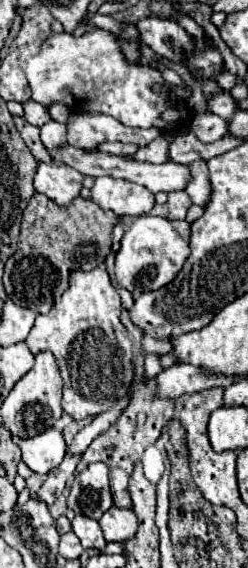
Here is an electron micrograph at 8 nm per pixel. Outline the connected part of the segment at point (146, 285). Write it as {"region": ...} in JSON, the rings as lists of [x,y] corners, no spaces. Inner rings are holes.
{"region":[[[143,214],[129,226],[129,230],[121,238],[121,248],[115,258],[117,284],[121,288],[127,288],[135,298],[143,292],[159,290],[177,276],[189,254],[189,244],[177,234],[167,218]]]}

